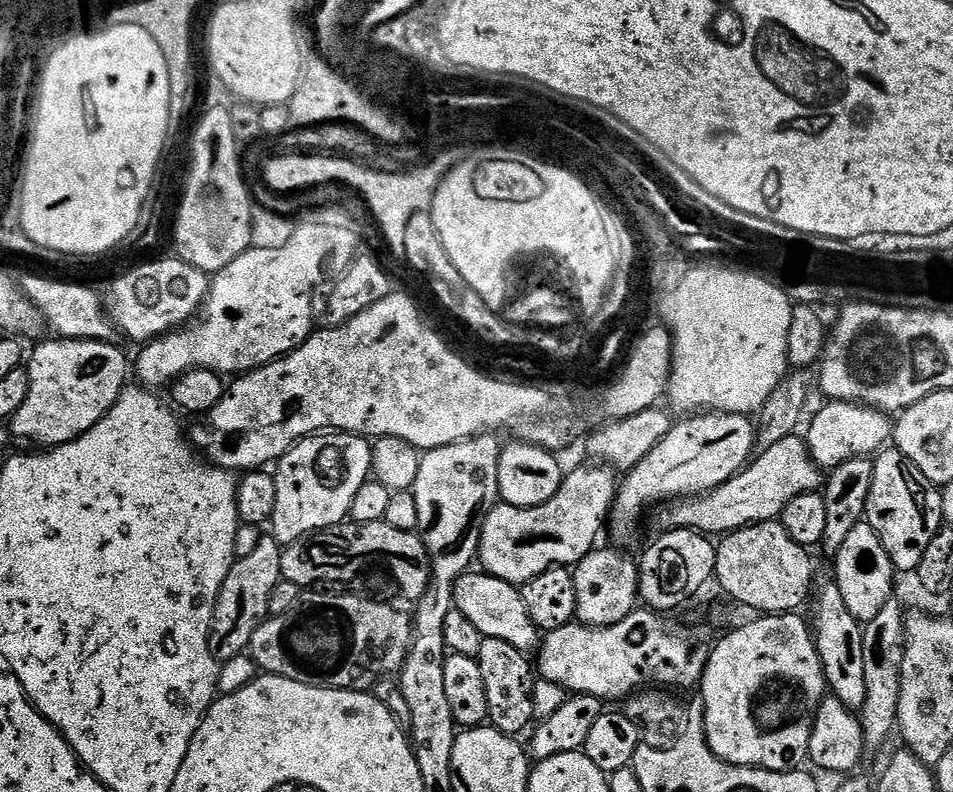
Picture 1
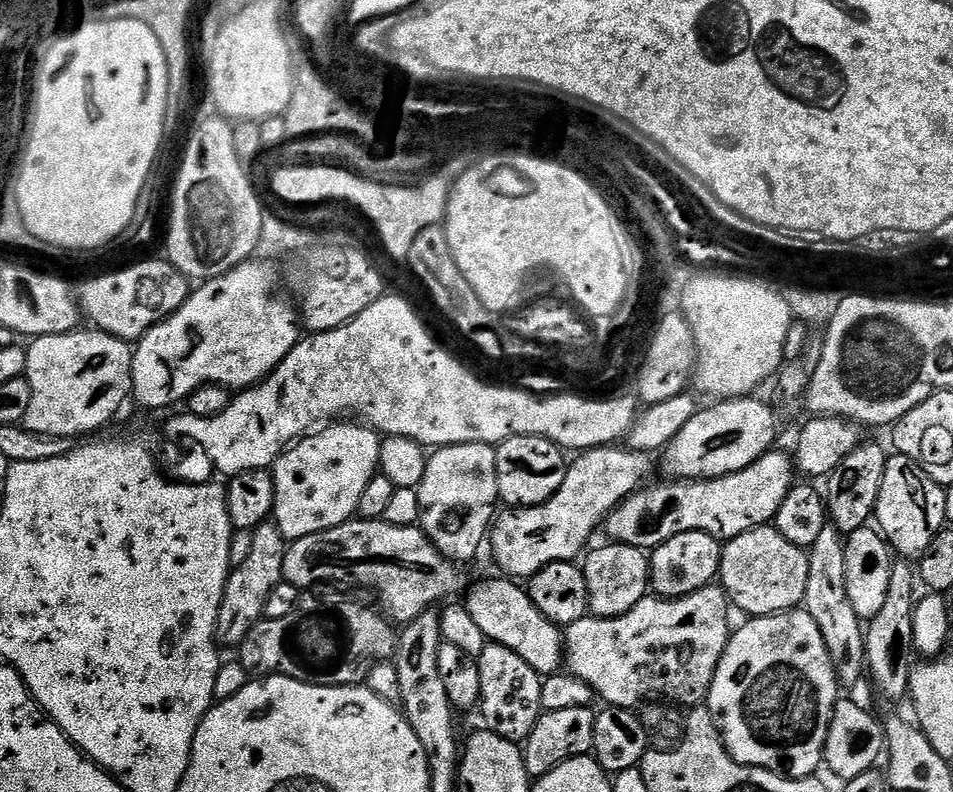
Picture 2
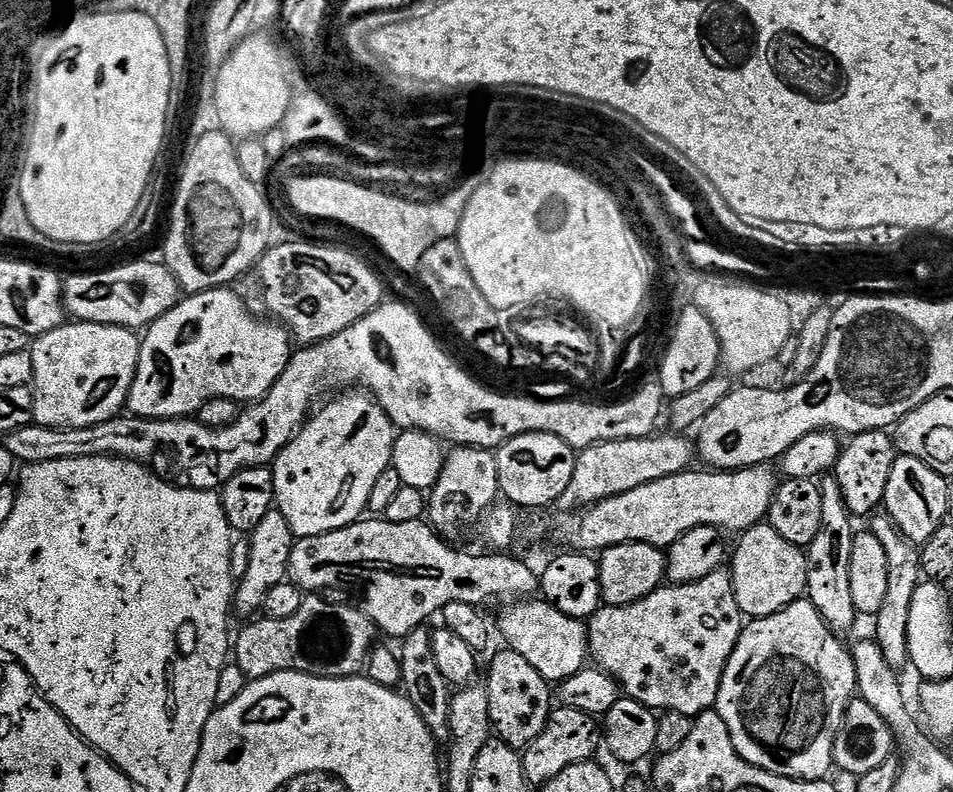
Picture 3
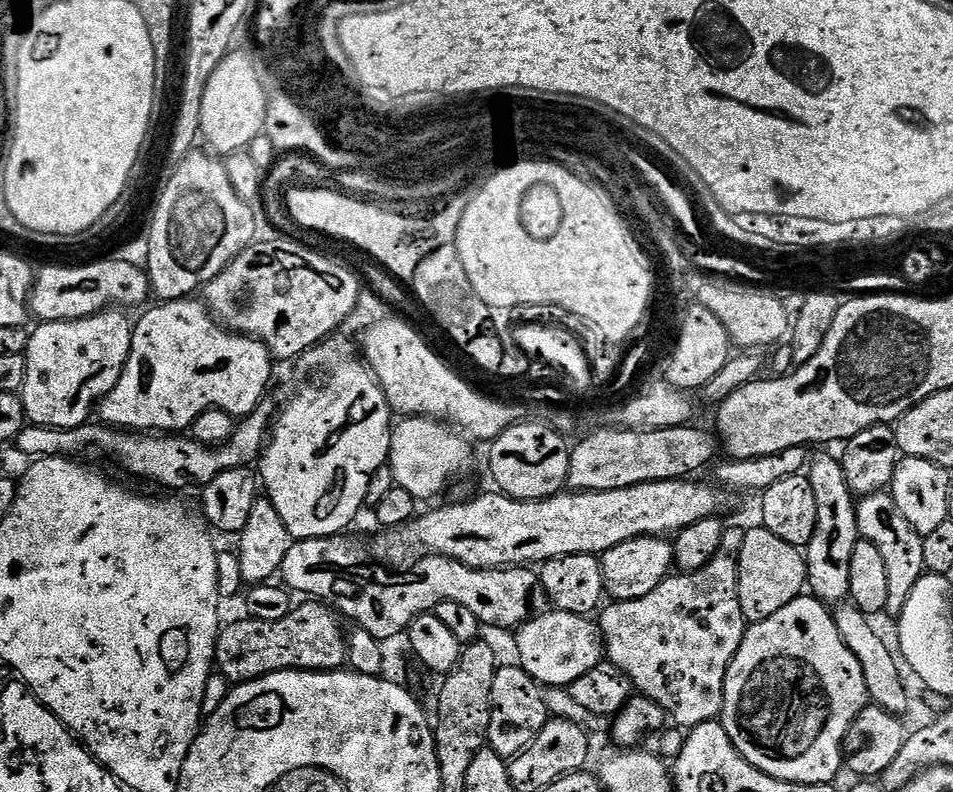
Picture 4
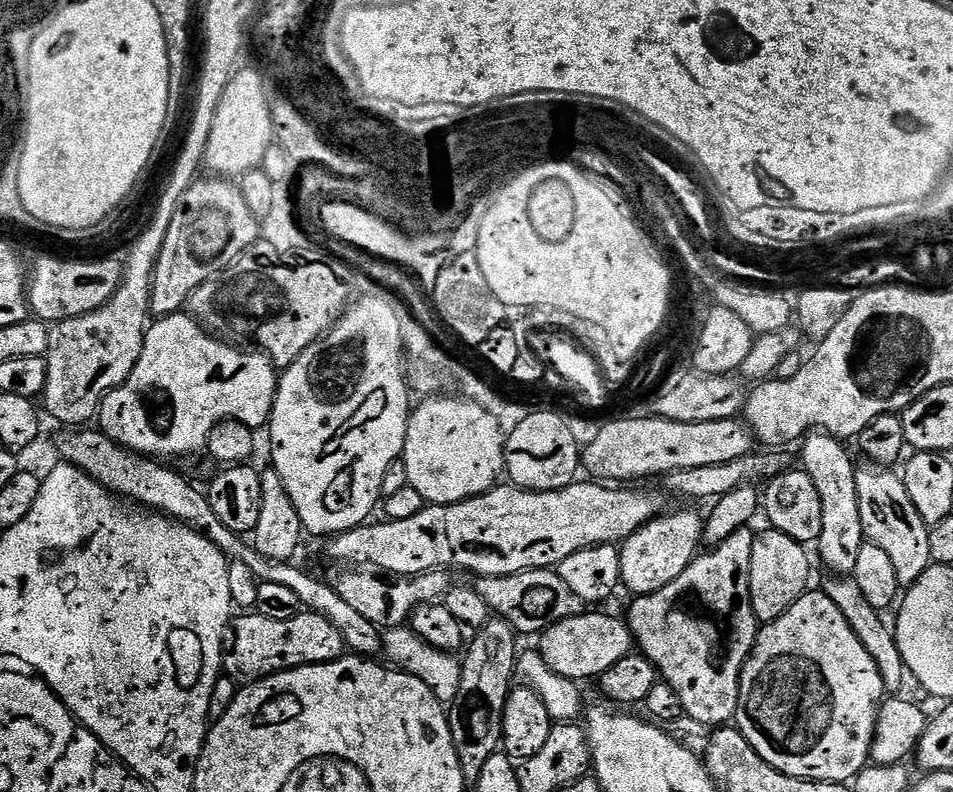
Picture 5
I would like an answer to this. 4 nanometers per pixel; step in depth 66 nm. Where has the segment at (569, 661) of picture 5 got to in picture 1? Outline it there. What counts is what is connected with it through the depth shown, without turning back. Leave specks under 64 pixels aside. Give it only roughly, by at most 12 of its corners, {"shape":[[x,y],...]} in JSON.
{"shape":[[483,570],[452,602],[484,637],[531,653],[542,639],[519,587]]}

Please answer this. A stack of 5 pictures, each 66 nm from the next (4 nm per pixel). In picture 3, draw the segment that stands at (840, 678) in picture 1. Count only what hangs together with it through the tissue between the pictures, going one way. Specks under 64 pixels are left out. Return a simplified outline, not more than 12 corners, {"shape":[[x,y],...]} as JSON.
{"shape":[[834,478],[820,484],[822,530],[806,549],[806,598],[843,634],[853,517]]}

